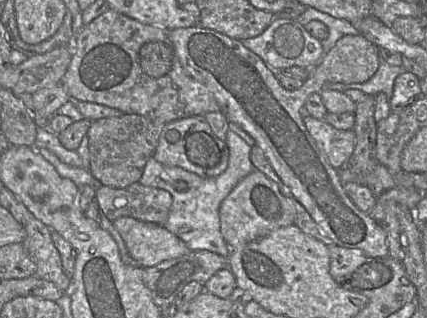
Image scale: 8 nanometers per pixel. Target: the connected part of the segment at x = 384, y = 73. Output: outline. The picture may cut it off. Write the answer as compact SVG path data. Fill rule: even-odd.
M379 50L379 67L377 72L364 83L353 84L325 84L323 90L336 90L345 92L346 90L360 90L367 96L376 96L378 93L384 93L390 102L393 94L395 79L405 71L403 66L389 65L380 55Z

